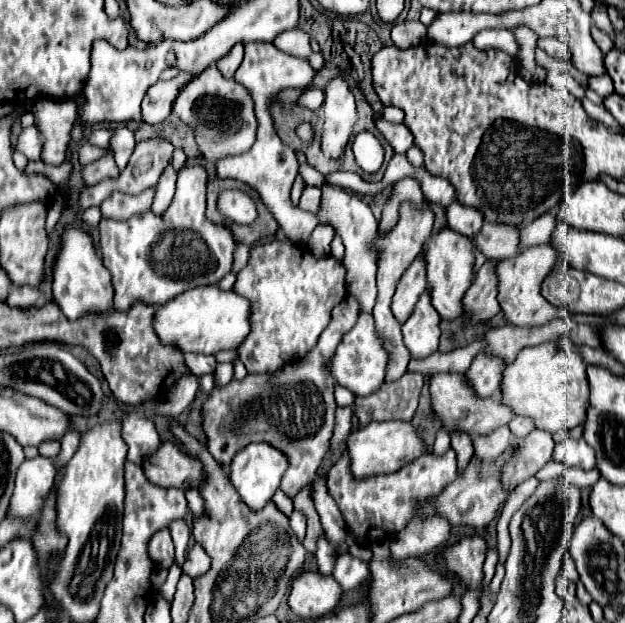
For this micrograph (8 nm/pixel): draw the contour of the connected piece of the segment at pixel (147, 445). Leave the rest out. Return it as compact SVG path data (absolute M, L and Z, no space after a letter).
M129 413L123 417L123 431L121 431L129 453L127 453L127 461L137 463L139 467L145 465L145 461L153 455L153 451L157 451L161 445L161 439L155 431L155 425L151 419Z

